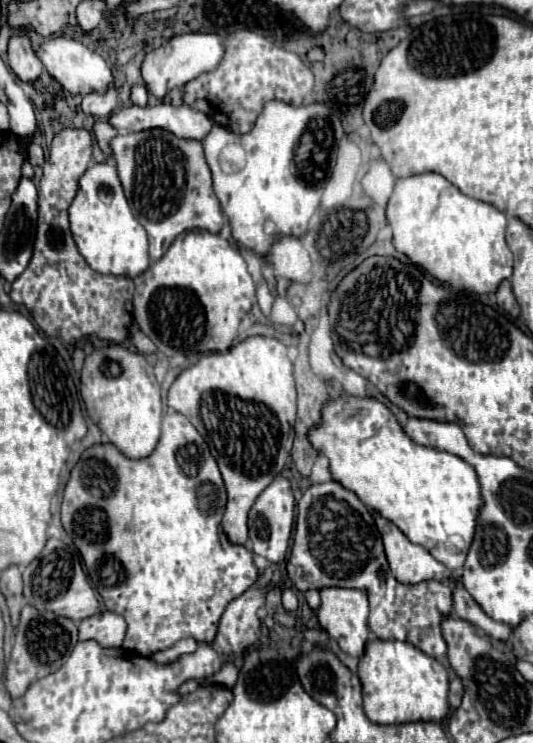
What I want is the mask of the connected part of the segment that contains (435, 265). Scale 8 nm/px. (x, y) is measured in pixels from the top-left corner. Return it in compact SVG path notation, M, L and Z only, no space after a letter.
M437 173L399 179L387 203L387 223L393 229L393 245L399 253L457 291L487 295L511 279L513 255L505 243L505 213L463 195Z

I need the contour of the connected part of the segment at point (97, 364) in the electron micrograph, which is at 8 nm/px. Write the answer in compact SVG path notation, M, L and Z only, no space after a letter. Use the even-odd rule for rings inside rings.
M105 345L95 349L83 365L81 371L81 397L87 407L87 415L93 423L99 425L99 429L107 435L123 455L129 459L145 459L151 455L155 449L155 443L159 441L159 431L161 431L161 413L163 413L163 403L161 403L161 389L159 383L153 375L153 365L139 353L131 353L129 349L121 345Z

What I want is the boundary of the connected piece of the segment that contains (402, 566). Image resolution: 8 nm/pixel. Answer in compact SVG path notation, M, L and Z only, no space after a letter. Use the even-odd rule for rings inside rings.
M375 515L375 525L381 533L391 573L397 581L415 585L427 579L449 579L451 571L443 563L439 563L425 547L411 543L391 521L381 515Z

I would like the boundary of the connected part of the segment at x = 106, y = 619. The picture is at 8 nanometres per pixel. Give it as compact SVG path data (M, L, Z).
M101 611L79 623L79 639L95 639L101 647L121 647L127 623L113 611Z

